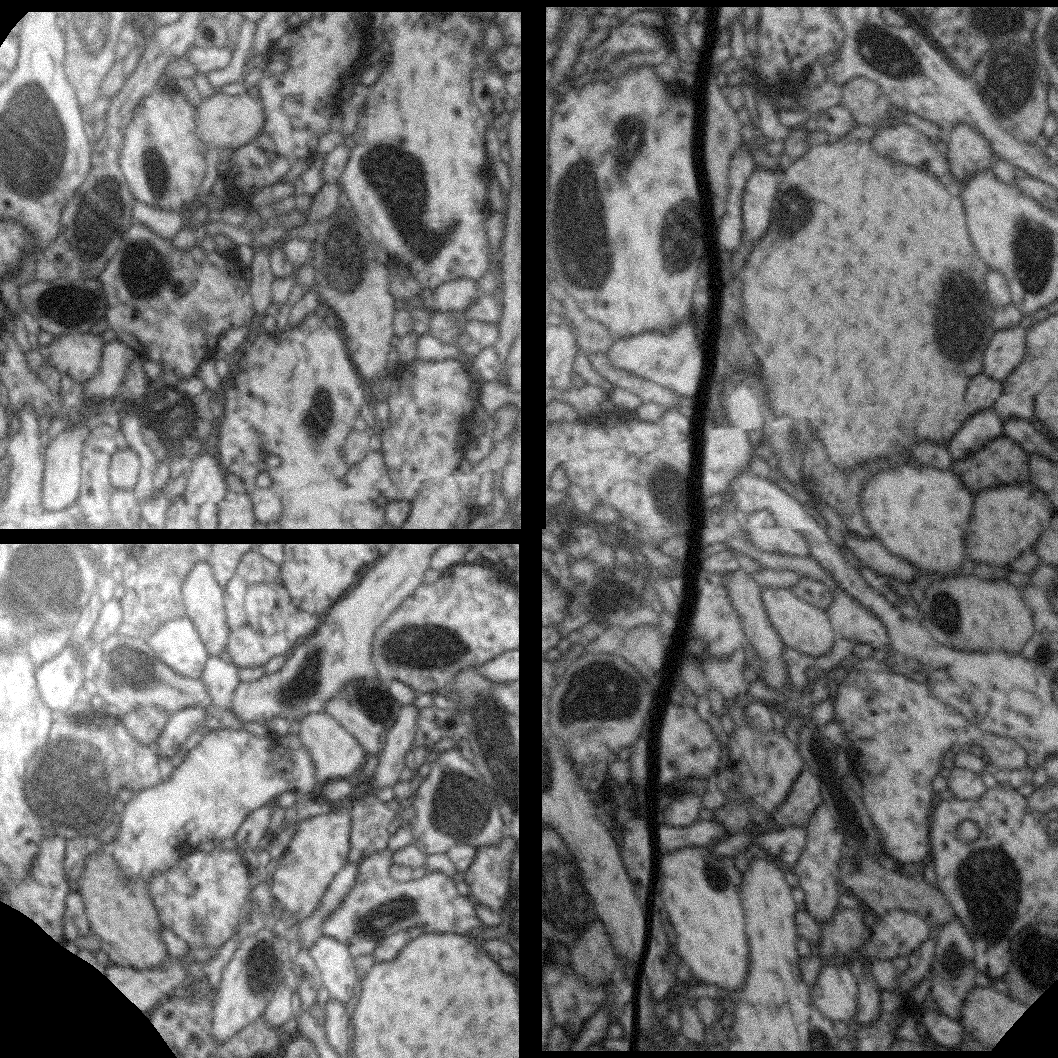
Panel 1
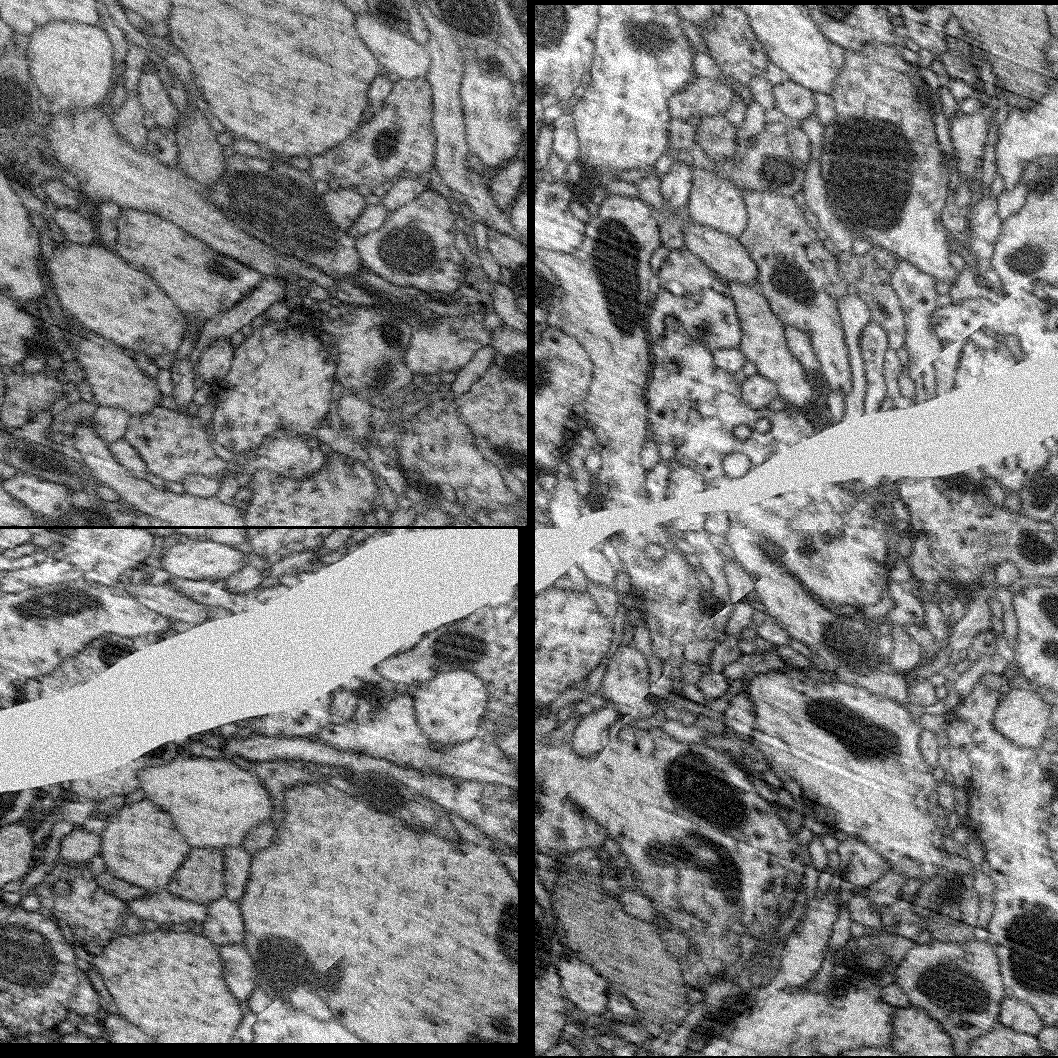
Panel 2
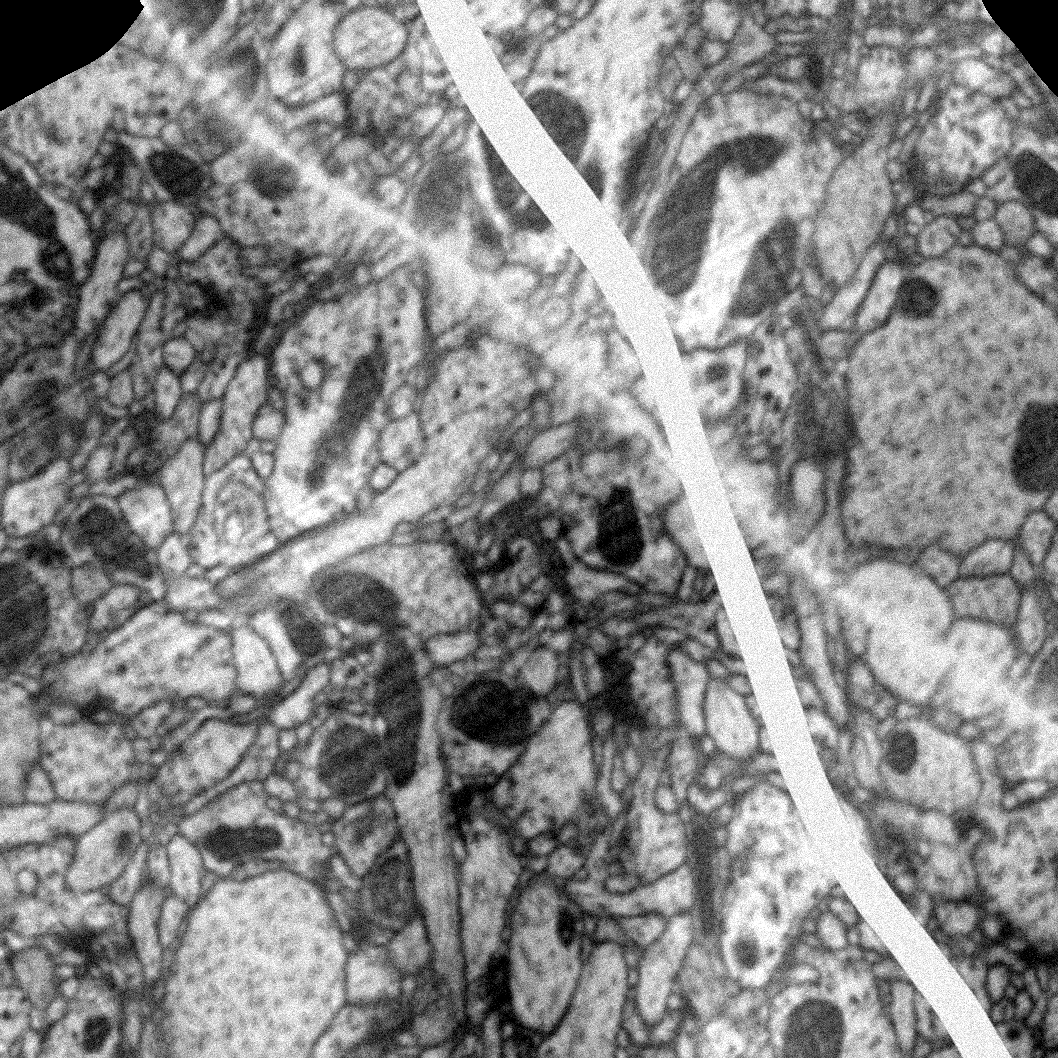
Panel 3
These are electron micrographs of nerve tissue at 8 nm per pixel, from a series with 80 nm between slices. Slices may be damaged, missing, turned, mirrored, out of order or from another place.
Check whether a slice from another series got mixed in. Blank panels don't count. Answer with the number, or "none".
none

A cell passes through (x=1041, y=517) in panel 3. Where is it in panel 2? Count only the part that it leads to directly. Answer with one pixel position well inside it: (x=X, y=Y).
(x=224, y=924)

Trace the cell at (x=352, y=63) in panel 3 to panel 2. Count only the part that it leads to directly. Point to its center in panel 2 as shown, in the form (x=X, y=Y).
(x=1022, y=718)

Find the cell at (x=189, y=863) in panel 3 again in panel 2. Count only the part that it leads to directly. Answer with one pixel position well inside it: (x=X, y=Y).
(x=399, y=53)

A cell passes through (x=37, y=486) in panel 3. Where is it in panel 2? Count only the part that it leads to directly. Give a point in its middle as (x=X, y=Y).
(x=792, y=99)

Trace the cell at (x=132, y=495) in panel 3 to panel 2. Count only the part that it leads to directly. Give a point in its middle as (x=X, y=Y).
(x=712, y=201)

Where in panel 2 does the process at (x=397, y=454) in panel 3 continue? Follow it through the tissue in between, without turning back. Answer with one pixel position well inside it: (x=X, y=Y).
(x=685, y=486)

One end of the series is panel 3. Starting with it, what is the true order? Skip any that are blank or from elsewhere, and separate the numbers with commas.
3, 1, 2

